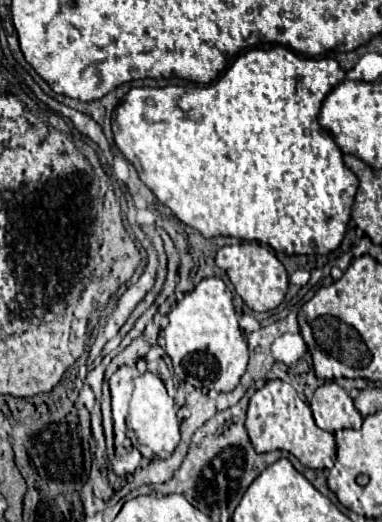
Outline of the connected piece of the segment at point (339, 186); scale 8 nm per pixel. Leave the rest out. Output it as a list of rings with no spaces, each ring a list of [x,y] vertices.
[[[274,46],[270,50],[248,50],[238,56],[236,62],[226,70],[226,74],[208,86],[166,86],[166,88],[132,88],[122,102],[116,106],[112,114],[112,132],[118,150],[134,164],[140,180],[154,192],[154,196],[168,206],[174,216],[198,230],[204,238],[216,236],[232,236],[242,240],[254,240],[260,244],[268,244],[276,252],[284,254],[330,254],[336,250],[346,234],[346,226],[350,222],[350,208],[354,202],[354,194],[358,188],[356,174],[344,164],[342,150],[334,142],[332,136],[322,136],[322,128],[318,124],[318,112],[322,100],[330,94],[330,90],[344,80],[344,70],[332,58],[304,58],[284,46]]]

